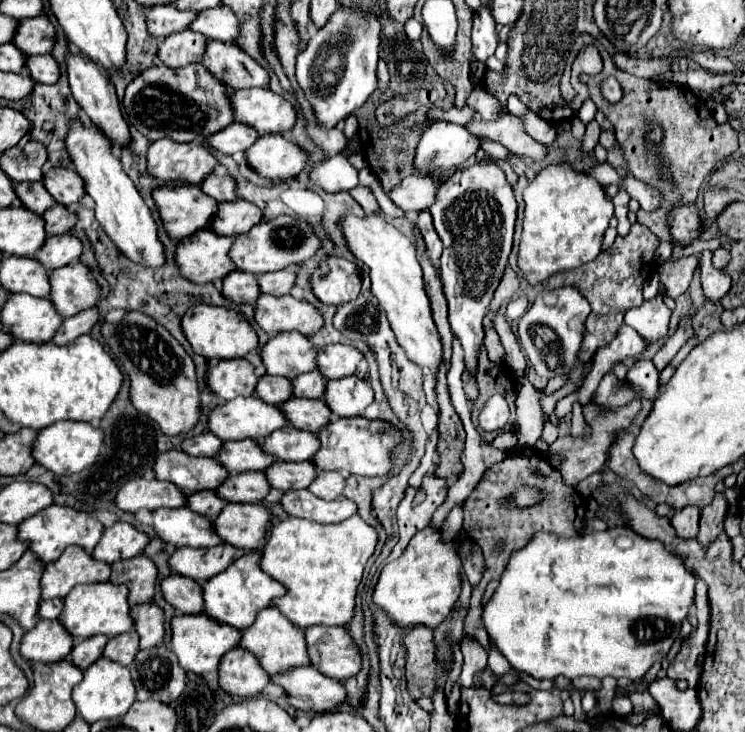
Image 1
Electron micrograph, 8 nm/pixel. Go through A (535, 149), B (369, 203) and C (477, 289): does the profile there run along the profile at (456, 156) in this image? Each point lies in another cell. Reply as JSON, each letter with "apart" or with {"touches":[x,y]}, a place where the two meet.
{"A":{"touches":[470,133]},"B":"apart","C":{"touches":[448,178]}}

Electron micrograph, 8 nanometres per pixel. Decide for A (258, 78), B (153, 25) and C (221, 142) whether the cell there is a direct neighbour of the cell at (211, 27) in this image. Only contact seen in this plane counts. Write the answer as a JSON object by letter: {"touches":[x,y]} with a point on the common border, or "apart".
{"A":{"touches":[220,40]},"B":{"touches":[192,20]},"C":"apart"}

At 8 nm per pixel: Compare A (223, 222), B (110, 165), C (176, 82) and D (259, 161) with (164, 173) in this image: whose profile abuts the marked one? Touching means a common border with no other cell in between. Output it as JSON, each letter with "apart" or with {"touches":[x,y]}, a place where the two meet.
{"A":"apart","B":"apart","C":{"touches":[170,139]},"D":"apart"}

